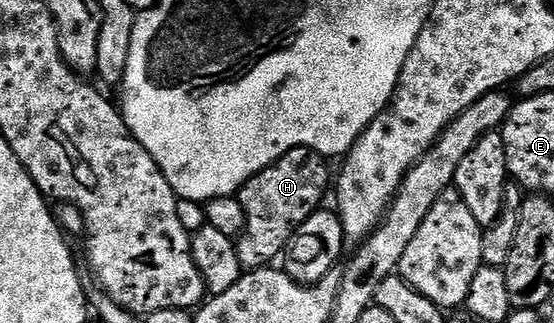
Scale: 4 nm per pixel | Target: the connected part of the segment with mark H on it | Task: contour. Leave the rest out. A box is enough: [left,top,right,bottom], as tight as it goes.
[237,148,332,270]

